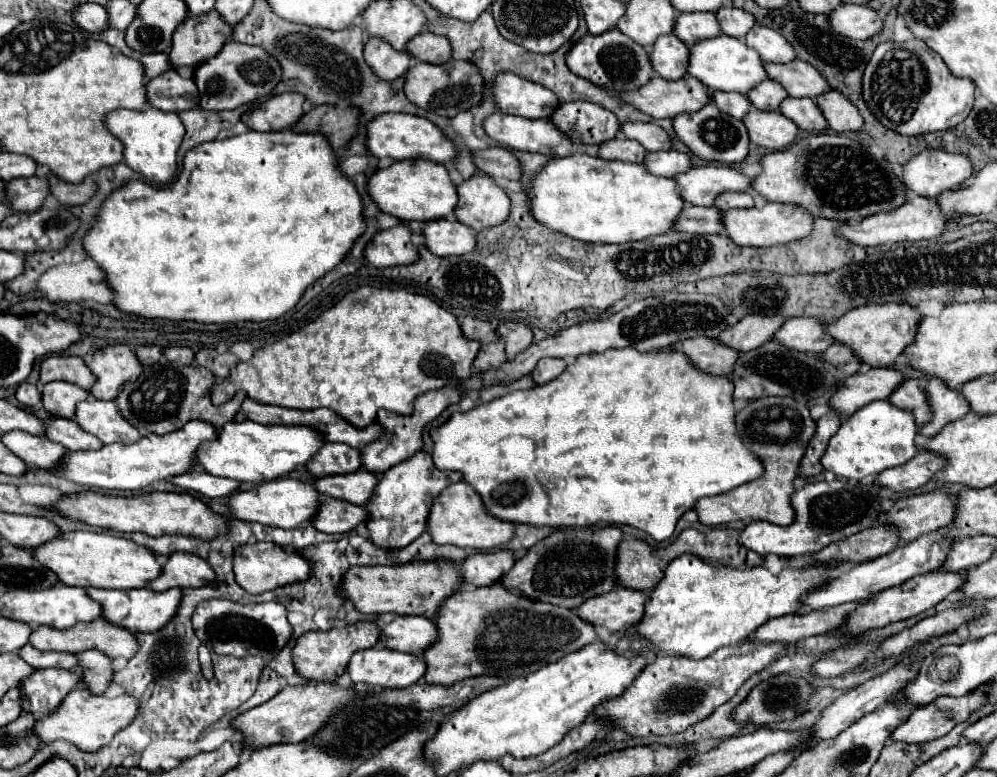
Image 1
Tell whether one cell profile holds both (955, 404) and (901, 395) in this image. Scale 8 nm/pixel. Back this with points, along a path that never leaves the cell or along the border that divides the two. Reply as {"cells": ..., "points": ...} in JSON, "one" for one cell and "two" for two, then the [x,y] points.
{"cells":"two","points":[[919,380],[920,388],[922,388],[922,390],[926,393],[928,404],[931,410],[930,421],[920,428]]}

